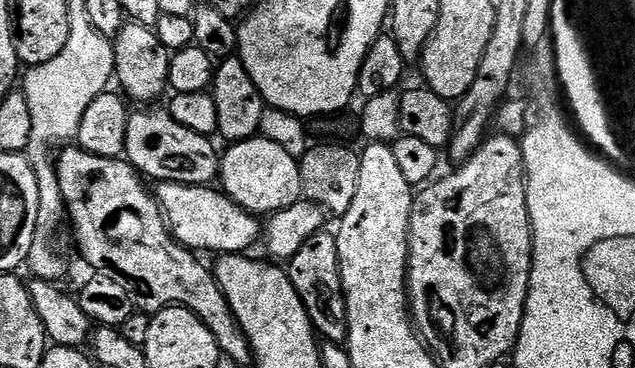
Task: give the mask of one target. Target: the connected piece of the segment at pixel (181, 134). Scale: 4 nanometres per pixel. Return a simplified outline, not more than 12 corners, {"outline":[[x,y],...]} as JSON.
{"outline":[[167,109],[129,113],[127,161],[145,179],[206,186],[221,155]]}

